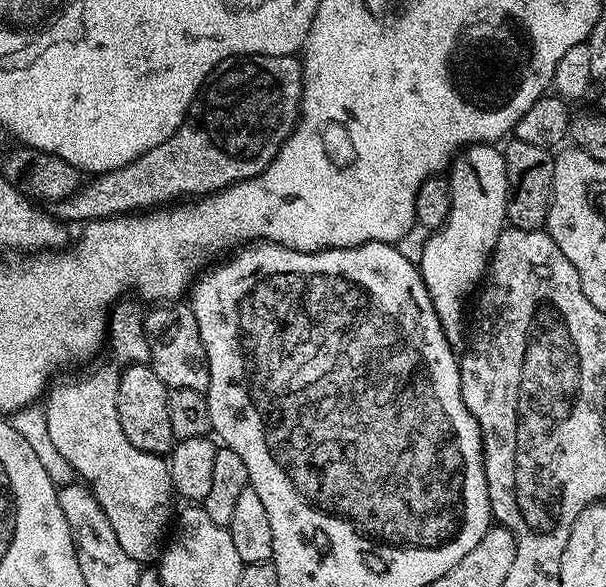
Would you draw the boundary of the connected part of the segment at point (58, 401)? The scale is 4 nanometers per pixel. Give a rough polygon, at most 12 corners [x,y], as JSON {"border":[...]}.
{"border":[[115,301],[108,349],[56,381],[53,446],[120,547],[147,565],[174,513],[167,460],[116,410],[121,370],[150,359],[145,312]]}

